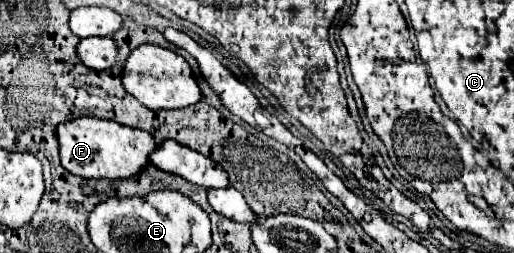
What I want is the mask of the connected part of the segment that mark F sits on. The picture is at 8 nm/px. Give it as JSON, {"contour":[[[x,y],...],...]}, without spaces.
{"contour":[[[91,116],[59,124],[57,138],[61,164],[67,172],[81,178],[107,178],[107,180],[127,180],[139,176],[143,168],[147,168],[153,148],[159,144],[145,130],[129,128],[113,120],[101,120]]]}

